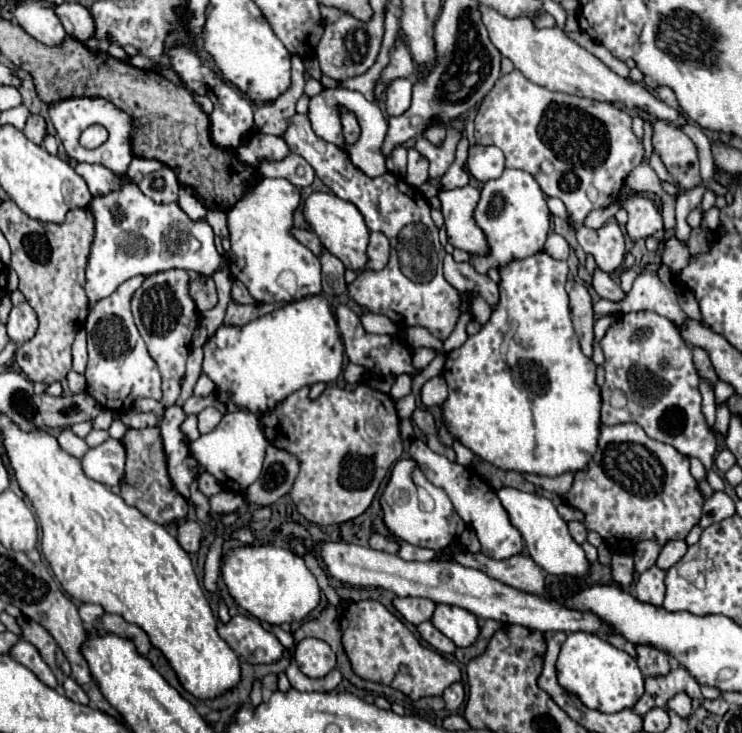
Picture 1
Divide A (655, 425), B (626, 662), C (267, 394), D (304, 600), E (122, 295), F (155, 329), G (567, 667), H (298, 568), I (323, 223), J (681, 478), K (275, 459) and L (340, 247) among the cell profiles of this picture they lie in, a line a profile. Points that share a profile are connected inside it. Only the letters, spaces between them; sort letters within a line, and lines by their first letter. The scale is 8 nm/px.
A
B G
C
D H
E
F
I L
J
K

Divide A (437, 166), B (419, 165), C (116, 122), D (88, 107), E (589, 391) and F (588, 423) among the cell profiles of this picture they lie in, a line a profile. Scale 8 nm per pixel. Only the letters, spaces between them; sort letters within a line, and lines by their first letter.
A
B
C D
E F

